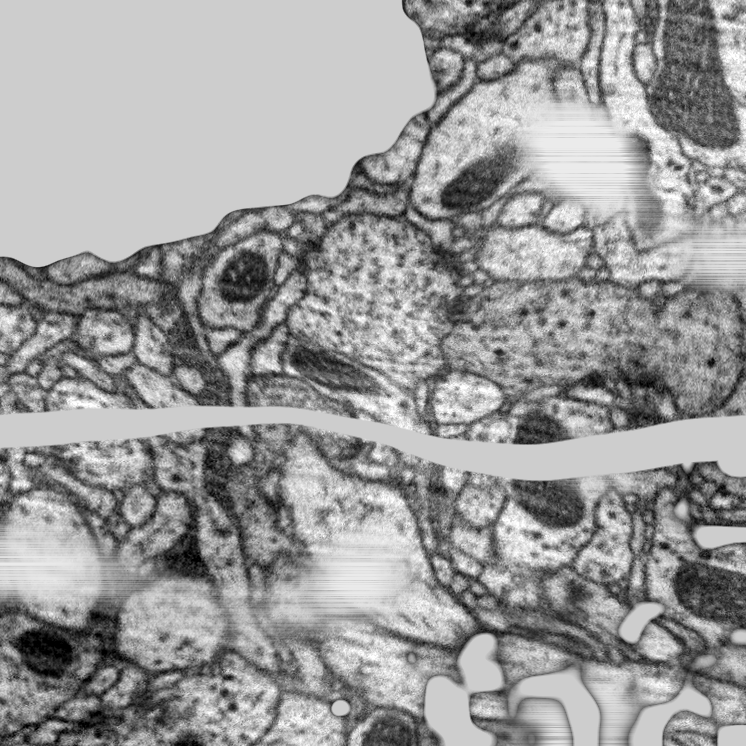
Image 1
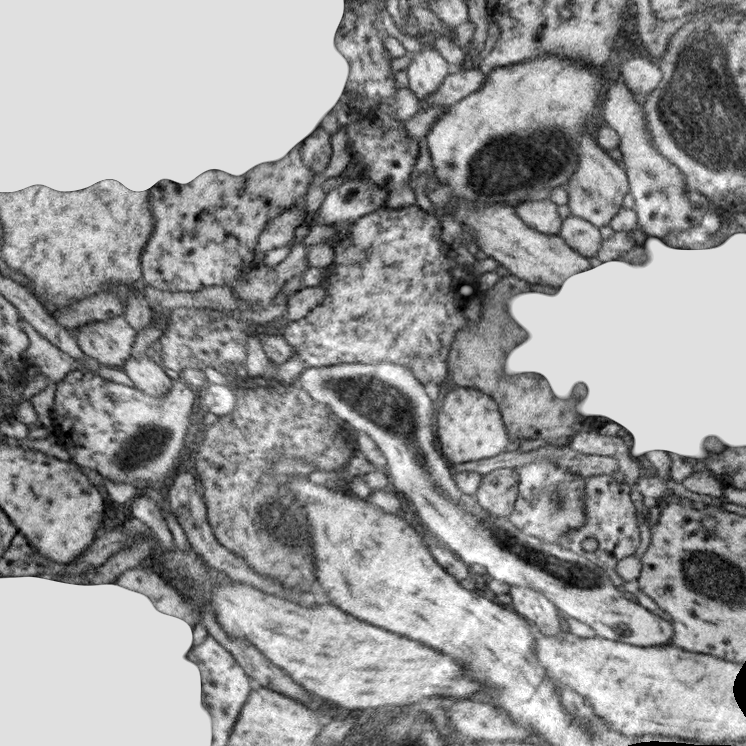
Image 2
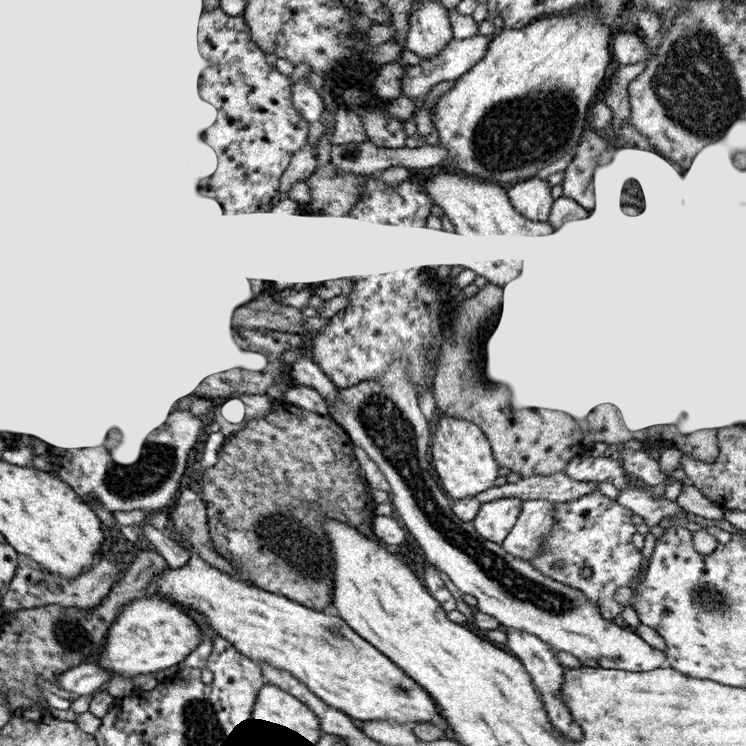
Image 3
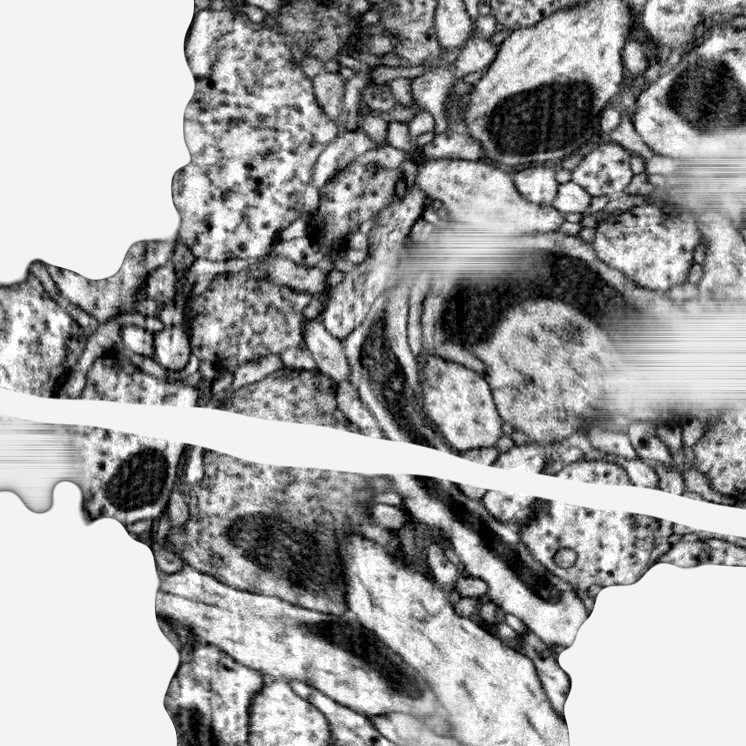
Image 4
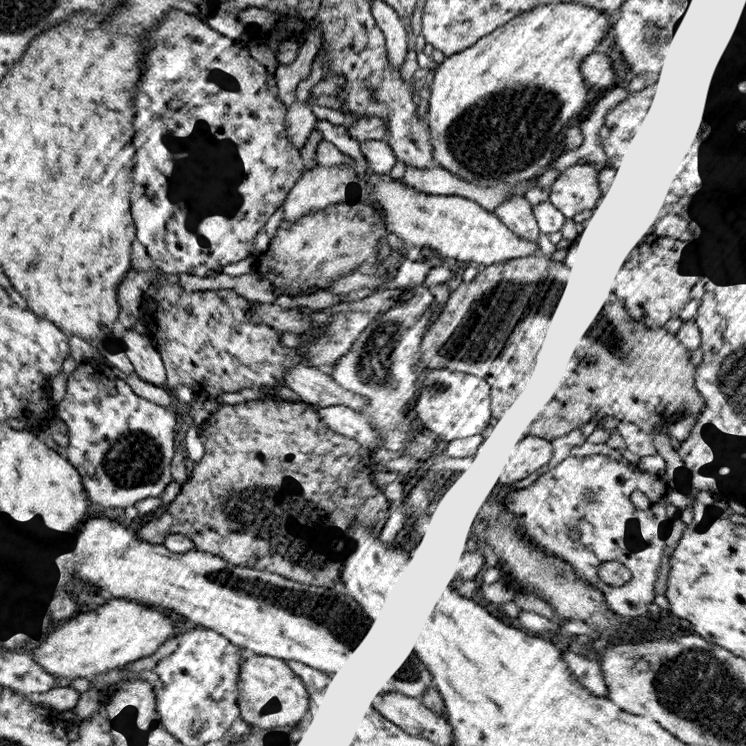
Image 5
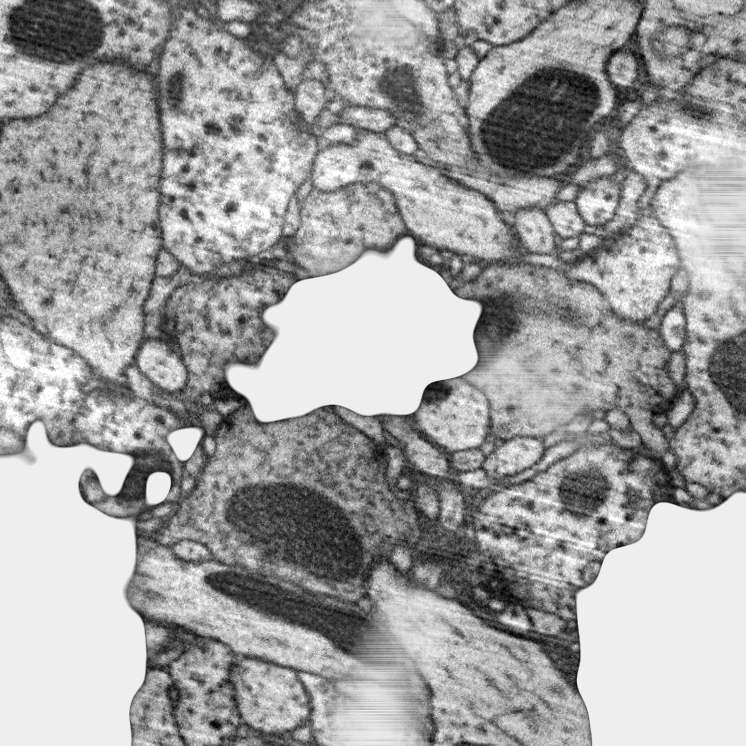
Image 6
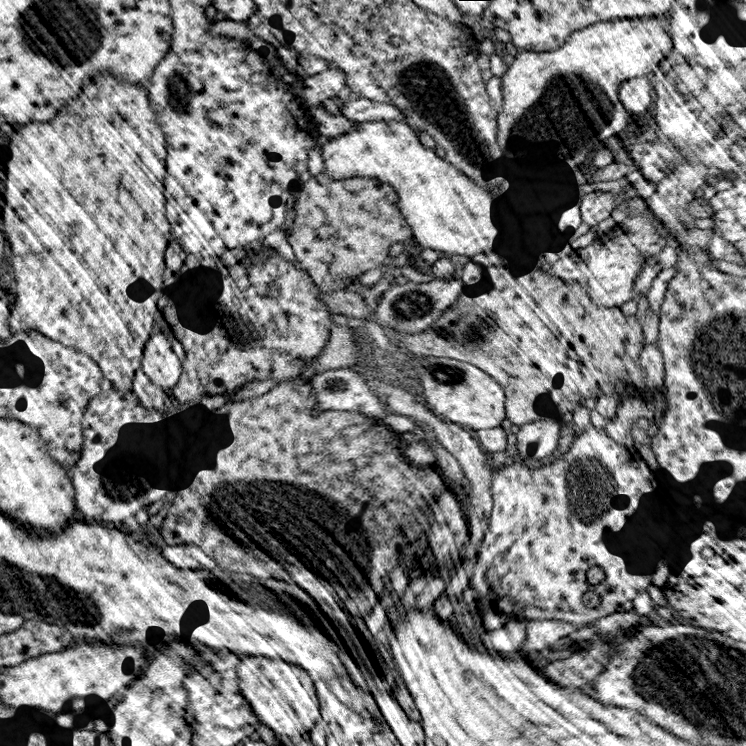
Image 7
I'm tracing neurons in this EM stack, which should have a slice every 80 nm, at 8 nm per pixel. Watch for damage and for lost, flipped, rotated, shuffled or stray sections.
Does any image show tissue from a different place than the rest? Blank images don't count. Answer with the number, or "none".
none

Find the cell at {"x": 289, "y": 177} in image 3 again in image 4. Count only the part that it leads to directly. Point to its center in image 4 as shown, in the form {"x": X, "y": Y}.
{"x": 347, "y": 147}

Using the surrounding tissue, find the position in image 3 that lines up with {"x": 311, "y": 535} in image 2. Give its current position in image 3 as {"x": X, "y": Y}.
{"x": 317, "y": 554}

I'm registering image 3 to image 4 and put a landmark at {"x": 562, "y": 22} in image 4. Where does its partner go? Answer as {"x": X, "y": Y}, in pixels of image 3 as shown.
{"x": 548, "y": 17}

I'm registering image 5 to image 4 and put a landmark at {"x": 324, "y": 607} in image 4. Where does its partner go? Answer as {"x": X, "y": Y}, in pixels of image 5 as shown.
{"x": 313, "y": 577}

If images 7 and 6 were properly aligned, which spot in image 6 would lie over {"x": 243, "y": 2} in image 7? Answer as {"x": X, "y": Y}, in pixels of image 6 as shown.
{"x": 239, "y": 5}

